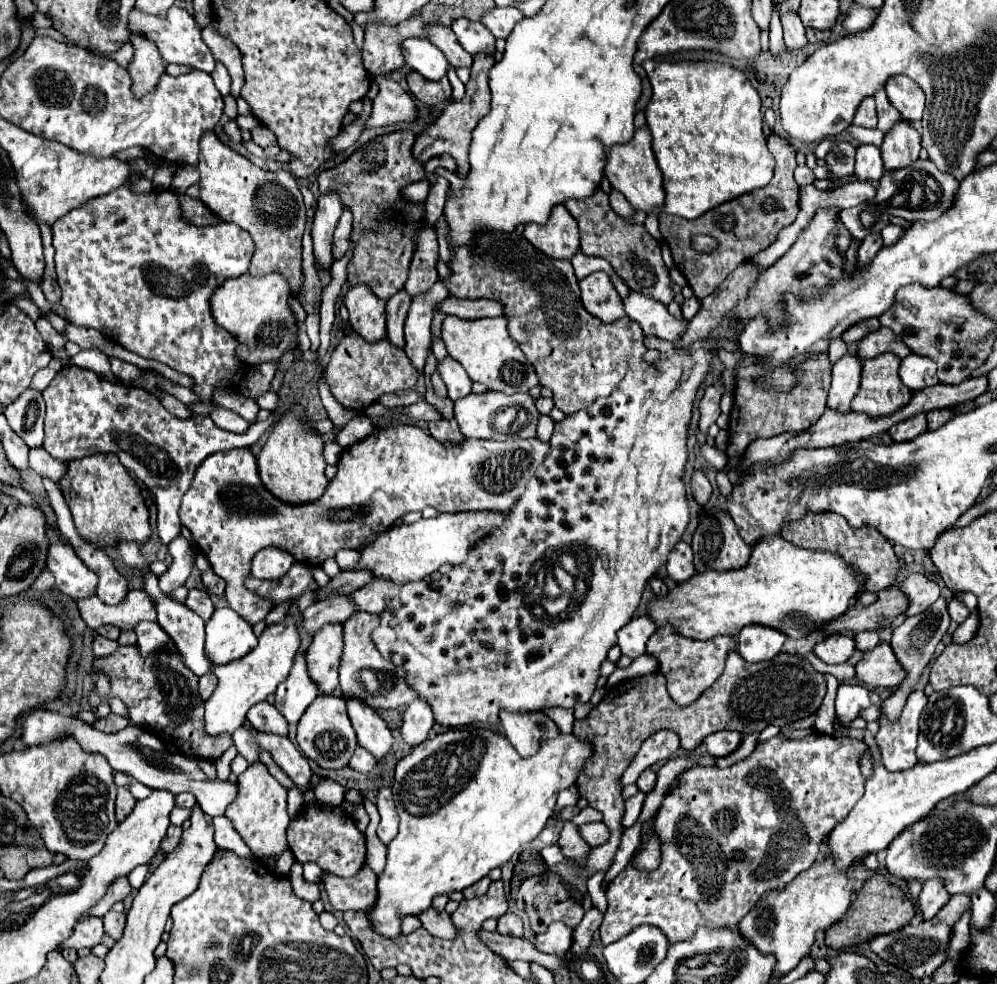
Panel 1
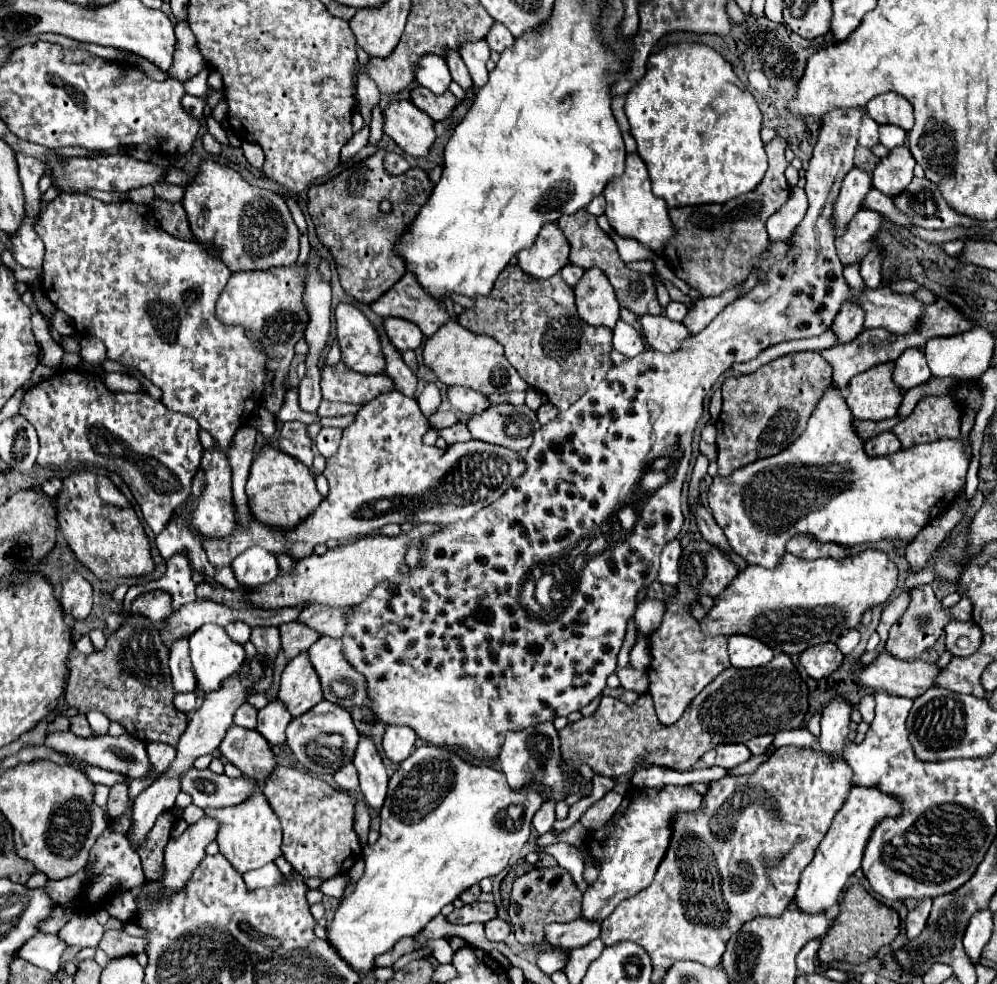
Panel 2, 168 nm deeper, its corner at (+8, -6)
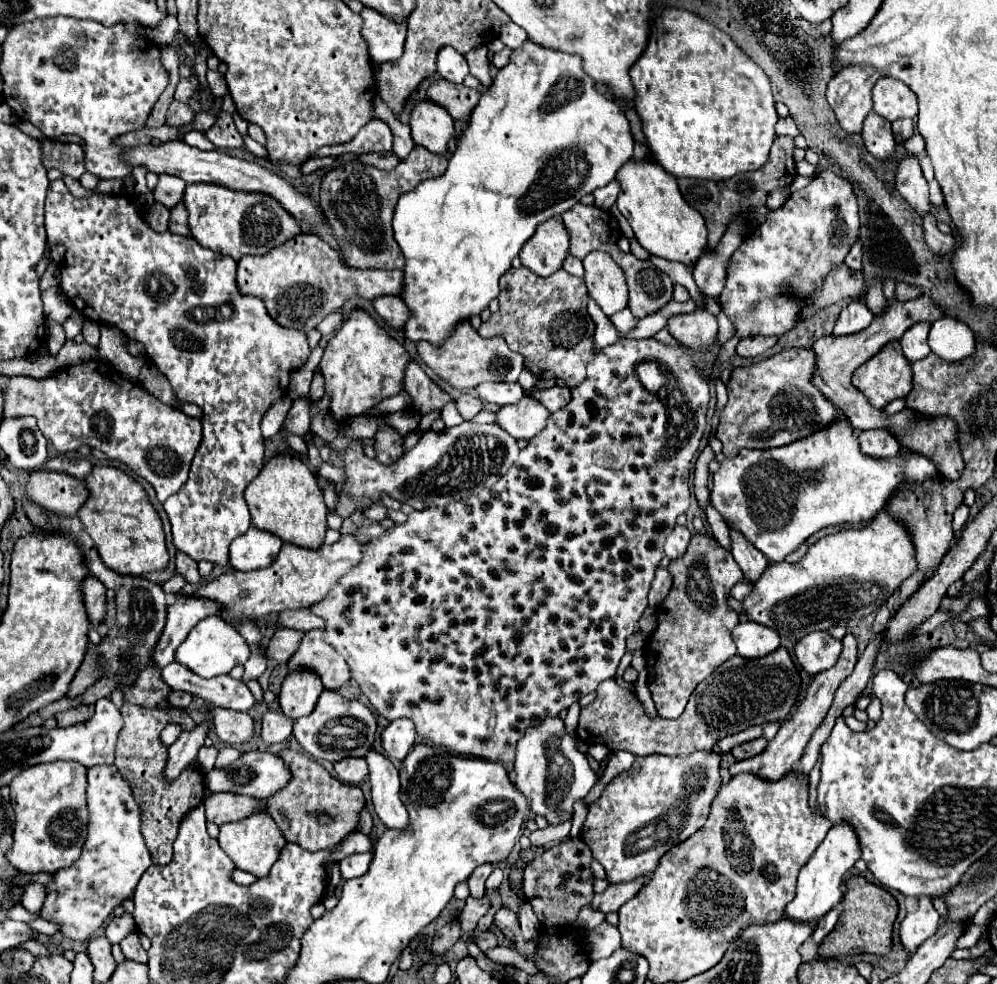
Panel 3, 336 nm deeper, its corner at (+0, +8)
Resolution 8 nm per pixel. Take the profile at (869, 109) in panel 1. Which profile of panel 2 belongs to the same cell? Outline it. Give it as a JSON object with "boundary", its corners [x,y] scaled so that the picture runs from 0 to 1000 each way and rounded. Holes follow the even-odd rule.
{"boundary":[[[870,116],[866,118],[866,128],[862,134],[862,148],[866,150],[876,150],[882,146],[882,134],[880,134],[880,124],[874,122]]]}

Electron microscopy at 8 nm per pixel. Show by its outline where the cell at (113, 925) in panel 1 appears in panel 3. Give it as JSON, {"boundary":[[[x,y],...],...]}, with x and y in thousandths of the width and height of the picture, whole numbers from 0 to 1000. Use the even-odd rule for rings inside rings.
{"boundary":[[[129,947],[121,957],[119,957],[125,974],[129,976],[137,976],[137,978],[147,978],[147,967],[141,961],[141,951],[139,947]]]}

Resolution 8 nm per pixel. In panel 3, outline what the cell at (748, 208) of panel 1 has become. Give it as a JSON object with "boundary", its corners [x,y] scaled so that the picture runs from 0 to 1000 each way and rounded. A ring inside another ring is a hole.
{"boundary":[[[779,138],[777,144],[775,144],[769,167],[765,167],[765,171],[761,171],[757,175],[747,175],[745,179],[737,179],[733,183],[727,183],[725,187],[717,187],[713,183],[703,183],[703,185],[699,185],[699,183],[679,183],[685,201],[691,205],[693,211],[697,211],[707,222],[711,242],[709,242],[709,250],[707,250],[705,258],[711,258],[719,252],[719,248],[727,240],[731,228],[741,217],[751,217],[751,215],[757,217],[757,222],[749,228],[749,238],[757,236],[757,232],[769,224],[769,217],[773,215],[771,209],[769,209],[769,199],[779,191],[789,191],[797,181],[795,152],[797,152],[797,146],[795,146],[793,138]]]}

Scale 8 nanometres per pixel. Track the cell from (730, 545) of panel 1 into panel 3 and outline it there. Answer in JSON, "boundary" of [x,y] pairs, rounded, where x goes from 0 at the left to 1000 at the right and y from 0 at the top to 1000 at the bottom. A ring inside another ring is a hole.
{"boundary":[[[695,543],[685,567],[671,573],[671,581],[675,585],[675,598],[671,606],[659,618],[659,640],[647,654],[649,667],[649,697],[653,701],[653,709],[663,730],[681,730],[689,717],[691,707],[695,705],[697,697],[707,691],[719,677],[729,673],[733,667],[739,665],[739,659],[733,650],[733,640],[741,634],[741,624],[729,616],[729,606],[735,593],[745,589],[743,577],[737,573],[733,561],[729,561],[715,545],[709,543]]]}

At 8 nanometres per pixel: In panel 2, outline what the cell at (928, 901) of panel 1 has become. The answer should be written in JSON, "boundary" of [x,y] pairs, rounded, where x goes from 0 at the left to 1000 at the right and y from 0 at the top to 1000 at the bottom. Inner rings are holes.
{"boundary":[[[930,913],[930,915],[924,915],[922,921],[910,929],[910,935],[908,935],[910,955],[916,955],[926,947],[928,939],[930,939],[930,933],[932,933],[932,927],[934,927],[934,915]]]}

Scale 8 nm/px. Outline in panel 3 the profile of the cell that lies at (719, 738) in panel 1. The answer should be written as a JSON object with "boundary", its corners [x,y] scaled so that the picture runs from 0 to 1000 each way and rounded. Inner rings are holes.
{"boundary":[[[757,750],[757,752],[751,752],[747,756],[741,756],[733,762],[733,766],[739,770],[739,772],[745,772],[745,770],[753,770],[761,764],[765,764],[765,760],[769,758],[769,752],[767,750]]]}

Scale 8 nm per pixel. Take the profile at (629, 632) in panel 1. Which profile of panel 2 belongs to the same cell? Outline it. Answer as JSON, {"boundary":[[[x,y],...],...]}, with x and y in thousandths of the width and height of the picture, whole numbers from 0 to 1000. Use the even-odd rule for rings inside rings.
{"boundary":[[[645,608],[639,616],[639,622],[637,622],[637,634],[639,634],[639,640],[645,642],[645,644],[653,644],[657,638],[661,638],[661,632],[667,624],[667,614],[659,608]]]}

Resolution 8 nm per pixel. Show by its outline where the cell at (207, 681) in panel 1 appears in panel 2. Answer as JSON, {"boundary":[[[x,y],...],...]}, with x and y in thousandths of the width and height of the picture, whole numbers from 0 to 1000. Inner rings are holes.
{"boundary":[[[190,703],[190,705],[178,705],[176,707],[176,720],[180,724],[186,724],[186,726],[194,724],[196,722],[196,705],[194,703]]]}

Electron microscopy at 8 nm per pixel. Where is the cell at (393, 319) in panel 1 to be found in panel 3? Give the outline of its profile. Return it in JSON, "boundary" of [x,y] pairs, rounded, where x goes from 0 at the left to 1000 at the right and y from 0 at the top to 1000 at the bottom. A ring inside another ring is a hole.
{"boundary":[[[412,366],[406,376],[406,398],[412,402],[414,411],[418,413],[420,419],[428,421],[432,417],[442,417],[452,402],[444,398],[424,376],[422,372]]]}

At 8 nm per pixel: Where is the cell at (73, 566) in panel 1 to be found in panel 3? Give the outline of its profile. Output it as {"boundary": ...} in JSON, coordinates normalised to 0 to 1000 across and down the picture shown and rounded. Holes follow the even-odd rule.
{"boundary":[[[85,585],[79,593],[79,600],[81,600],[81,606],[83,606],[83,612],[85,612],[85,618],[87,618],[87,626],[89,630],[97,636],[99,632],[105,630],[105,602],[107,598],[103,596],[103,591],[95,585]]]}

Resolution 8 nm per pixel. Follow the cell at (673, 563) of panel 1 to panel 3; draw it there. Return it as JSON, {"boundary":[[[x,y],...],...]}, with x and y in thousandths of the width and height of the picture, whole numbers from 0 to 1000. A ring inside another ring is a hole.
{"boundary":[[[677,535],[675,541],[667,549],[667,565],[671,569],[683,567],[687,563],[687,559],[689,559],[691,547],[693,547],[693,541],[687,535]]]}

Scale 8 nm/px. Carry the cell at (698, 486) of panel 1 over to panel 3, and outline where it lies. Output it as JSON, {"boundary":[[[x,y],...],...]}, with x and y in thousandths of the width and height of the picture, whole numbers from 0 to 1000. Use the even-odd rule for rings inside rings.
{"boundary":[[[731,537],[731,545],[733,545],[733,563],[737,567],[737,571],[741,573],[741,577],[747,583],[749,591],[757,591],[759,585],[765,583],[765,579],[769,577],[771,569],[759,561],[759,557],[755,553],[749,551],[749,547],[745,547],[745,543],[737,537]]]}

